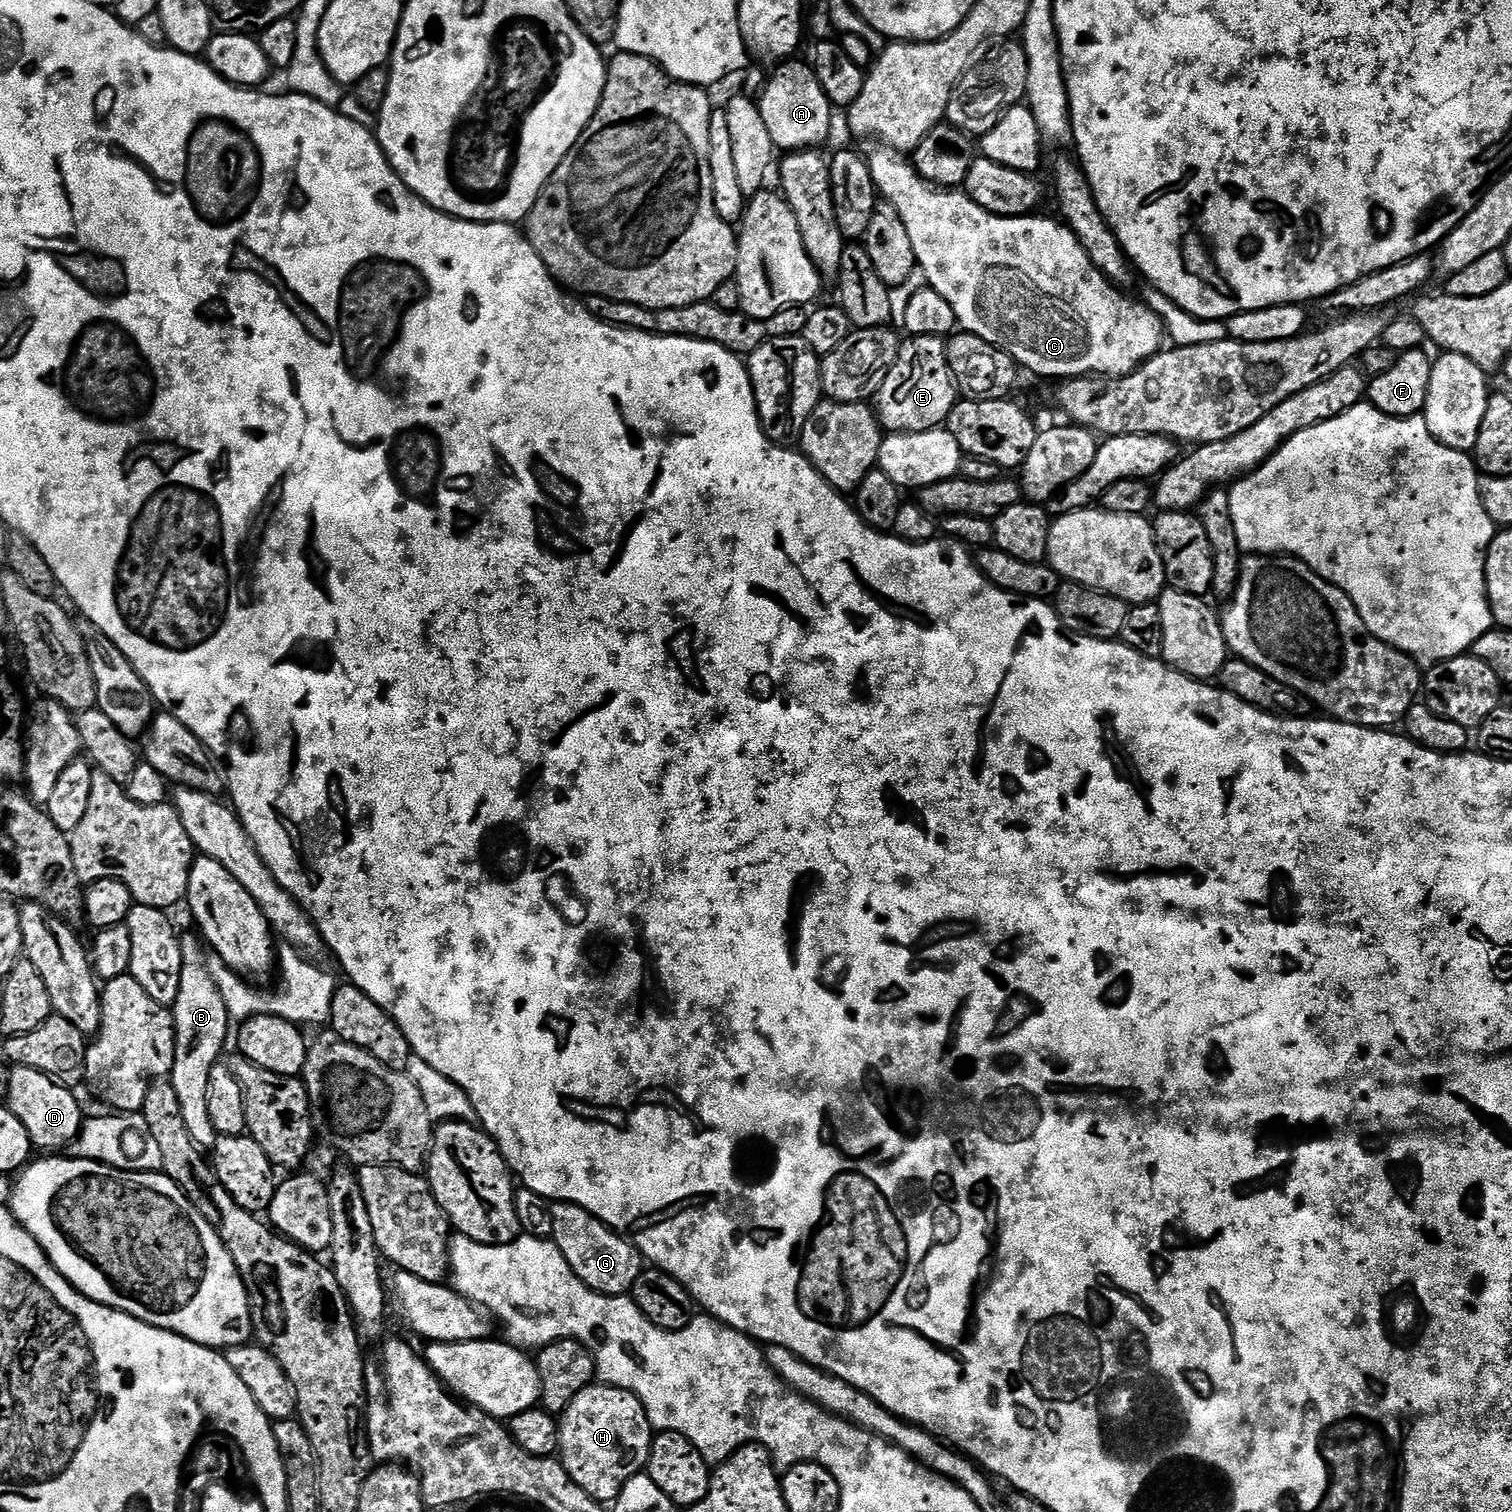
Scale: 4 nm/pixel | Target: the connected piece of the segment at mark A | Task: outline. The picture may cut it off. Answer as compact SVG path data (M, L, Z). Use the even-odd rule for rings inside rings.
M796 62L781 63L777 67L780 69L777 70L776 77L765 86L764 93L758 96L762 122L766 122L766 130L769 131L774 146L777 150L783 150L785 153L798 152L801 148L819 149L824 146L820 144L826 143L828 135L832 132L832 112L834 113L834 106L830 102L826 90L820 85L813 65L811 63L792 63Z

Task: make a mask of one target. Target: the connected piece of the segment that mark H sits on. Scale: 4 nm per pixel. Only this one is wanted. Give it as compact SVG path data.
M593 1382L568 1403L558 1423L558 1459L575 1484L586 1490L593 1501L615 1501L626 1482L645 1471L654 1429L642 1402L633 1392L603 1382Z

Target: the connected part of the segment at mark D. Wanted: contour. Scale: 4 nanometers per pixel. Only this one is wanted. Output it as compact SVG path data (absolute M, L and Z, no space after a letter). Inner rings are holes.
M18 1064L8 1073L6 1106L14 1114L14 1118L18 1118L18 1122L26 1126L26 1134L30 1134L33 1149L36 1150L64 1150L79 1136L86 1116L85 1113L80 1113L76 1095L73 1089L56 1083L38 1070L30 1070L30 1066Z

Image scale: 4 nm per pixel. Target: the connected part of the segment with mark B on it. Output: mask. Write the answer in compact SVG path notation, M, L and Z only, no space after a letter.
M184 938L180 941L182 982L178 982L178 998L170 1005L176 1023L174 1066L170 1073L170 1082L174 1086L174 1094L178 1094L178 1106L182 1106L182 1118L186 1118L186 1130L190 1138L201 1149L208 1150L215 1144L218 1134L214 1130L214 1122L210 1122L206 1089L210 1086L210 1070L214 1070L214 1066L221 1063L225 1055L224 1043L228 1040L230 1017L226 1002L216 985L213 969L208 969L208 960L204 957L205 949L201 941L196 940Z

